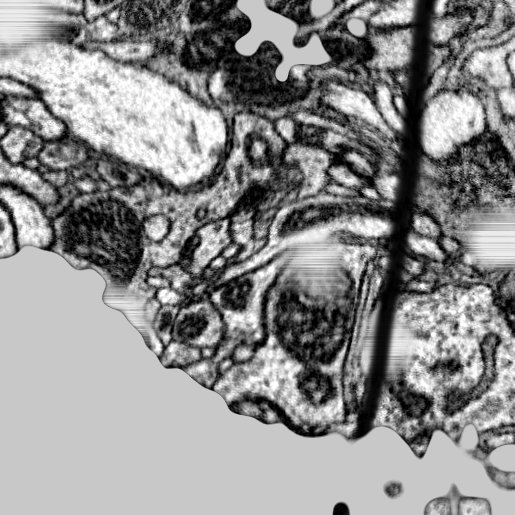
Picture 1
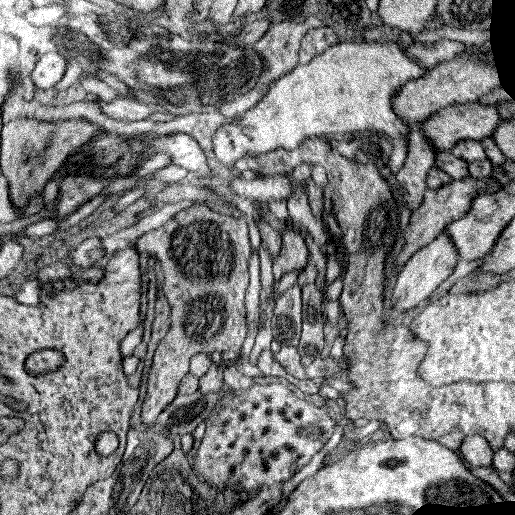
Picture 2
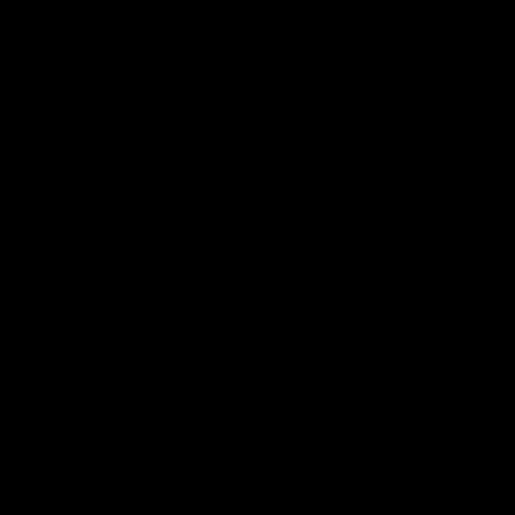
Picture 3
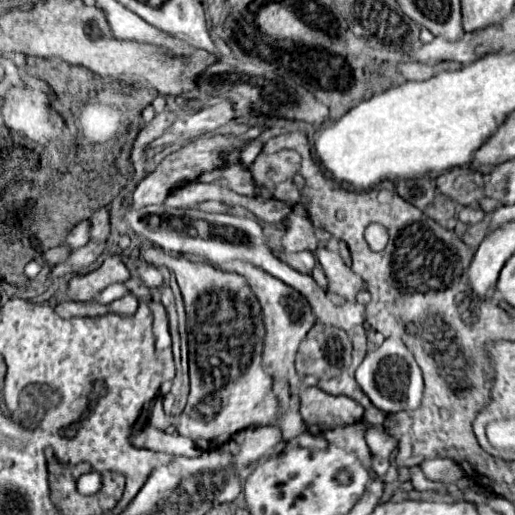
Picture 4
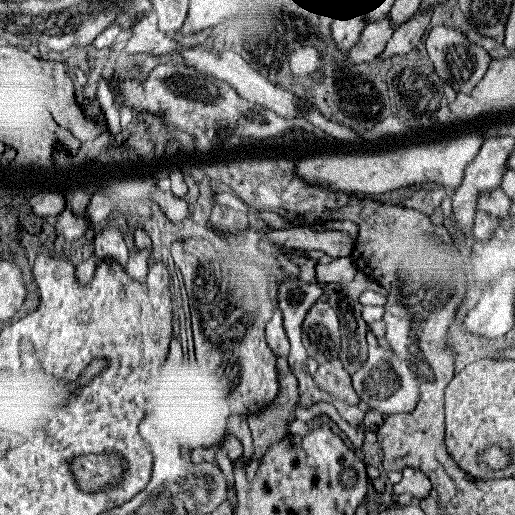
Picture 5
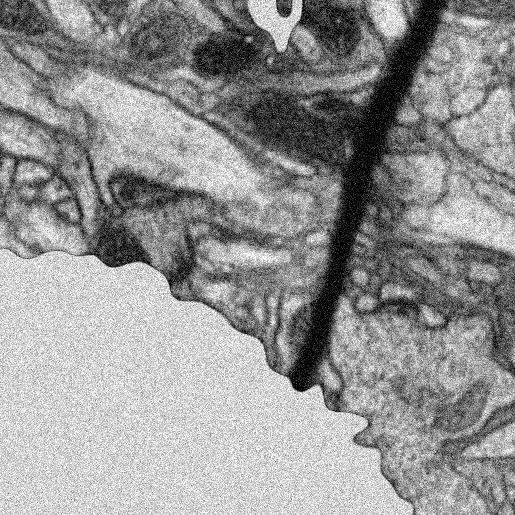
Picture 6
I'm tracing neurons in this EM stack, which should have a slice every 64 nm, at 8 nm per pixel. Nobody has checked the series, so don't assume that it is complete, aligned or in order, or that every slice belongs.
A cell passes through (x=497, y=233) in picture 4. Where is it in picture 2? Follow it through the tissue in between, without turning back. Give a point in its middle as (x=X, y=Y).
(x=419, y=278)

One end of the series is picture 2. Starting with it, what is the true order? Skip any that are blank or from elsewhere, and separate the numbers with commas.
2, 6, 5, 1, 4

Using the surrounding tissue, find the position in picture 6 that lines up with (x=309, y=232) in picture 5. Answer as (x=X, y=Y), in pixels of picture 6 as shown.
(x=238, y=247)

